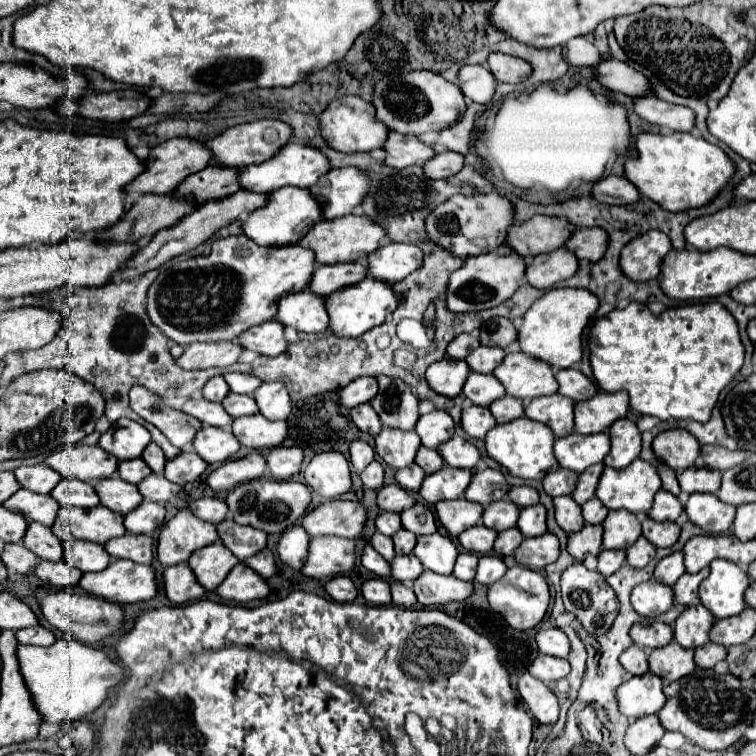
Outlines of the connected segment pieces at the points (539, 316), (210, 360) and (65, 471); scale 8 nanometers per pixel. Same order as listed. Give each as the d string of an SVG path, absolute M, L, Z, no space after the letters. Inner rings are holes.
M554 288L538 298L524 314L518 330L518 342L522 352L548 362L552 368L570 368L582 360L582 334L584 328L596 316L600 302L584 288Z
M194 342L176 360L186 370L204 370L214 366L232 366L244 348L238 342Z
M68 446L48 456L44 464L58 470L66 478L96 484L116 472L118 460L98 446Z

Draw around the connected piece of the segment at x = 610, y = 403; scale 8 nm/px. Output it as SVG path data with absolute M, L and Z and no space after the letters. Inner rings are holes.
M598 392L594 398L576 402L574 408L574 430L580 434L606 432L612 422L620 420L628 412L628 394Z

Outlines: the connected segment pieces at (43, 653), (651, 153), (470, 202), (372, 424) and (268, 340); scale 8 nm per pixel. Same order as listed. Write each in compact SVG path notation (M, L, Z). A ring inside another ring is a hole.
M60 638L48 648L18 646L20 672L44 722L78 720L98 710L112 688L124 680L124 668L108 658L106 652L72 638Z
M642 132L636 138L636 148L638 156L628 158L624 164L626 178L640 190L642 196L654 200L670 212L684 212L688 208L710 204L736 172L736 162L720 146L688 132Z
M498 192L474 194L474 196L456 194L448 202L440 204L426 218L426 230L430 240L460 258L478 256L500 248L506 242L508 228L514 224L516 224L516 206Z
M360 404L360 406L352 408L352 410L350 410L350 416L352 416L352 422L354 422L362 432L368 432L368 434L376 436L376 434L382 430L380 416L376 414L376 410L370 408L370 404Z
M270 320L260 326L252 326L244 334L240 334L240 344L246 350L256 350L266 356L276 356L282 354L288 348L288 340L284 336L284 330L280 322Z

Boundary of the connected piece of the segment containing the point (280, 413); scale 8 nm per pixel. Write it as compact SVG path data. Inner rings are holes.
M264 382L256 392L254 398L258 402L260 414L270 420L286 420L290 414L290 396L282 382Z

